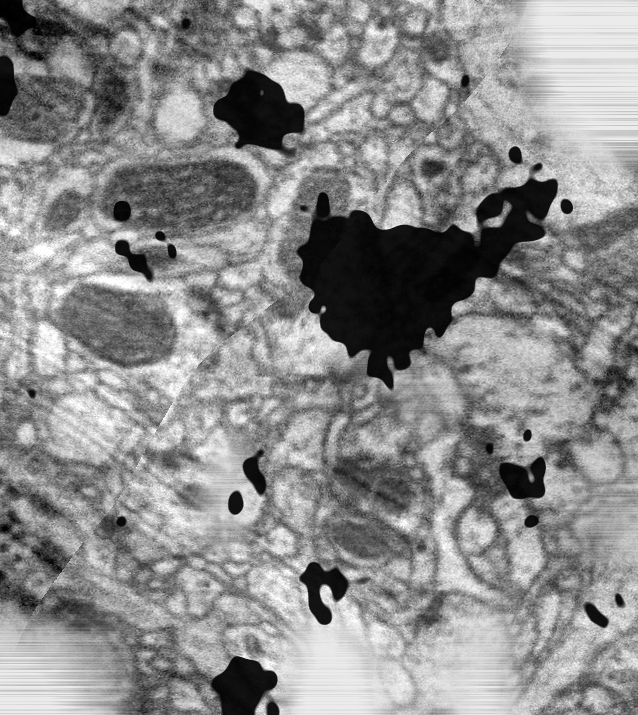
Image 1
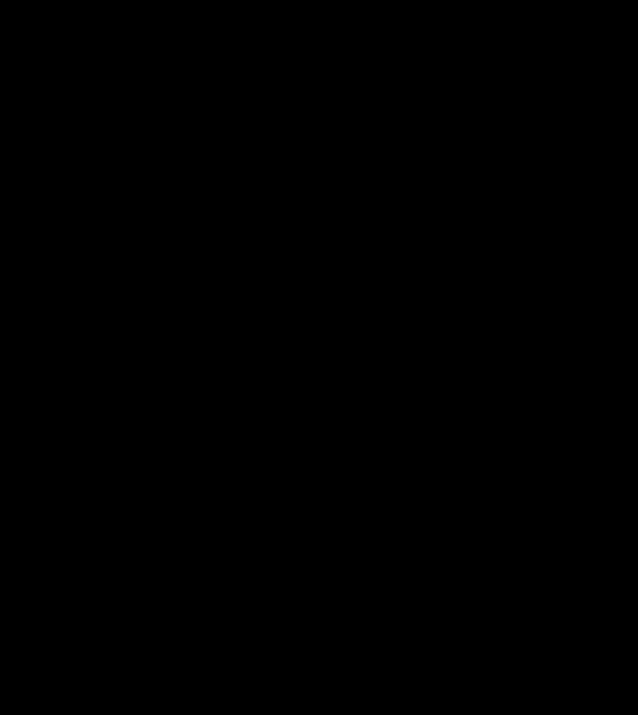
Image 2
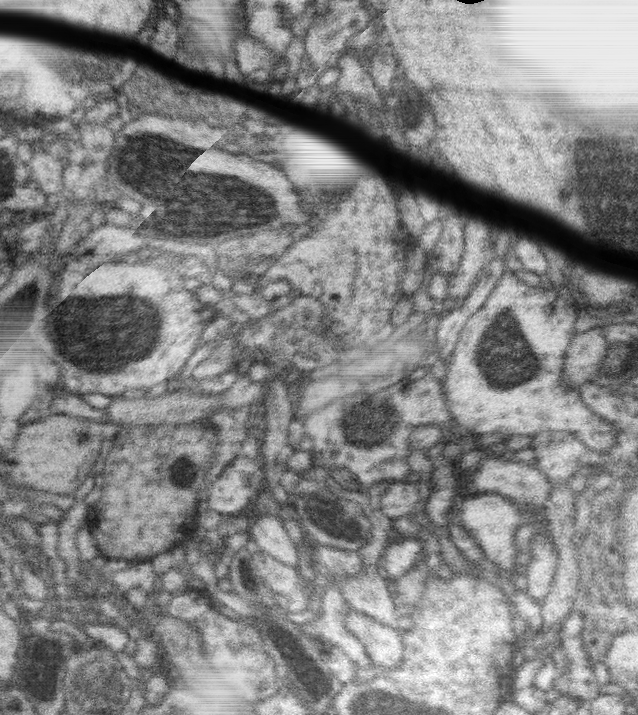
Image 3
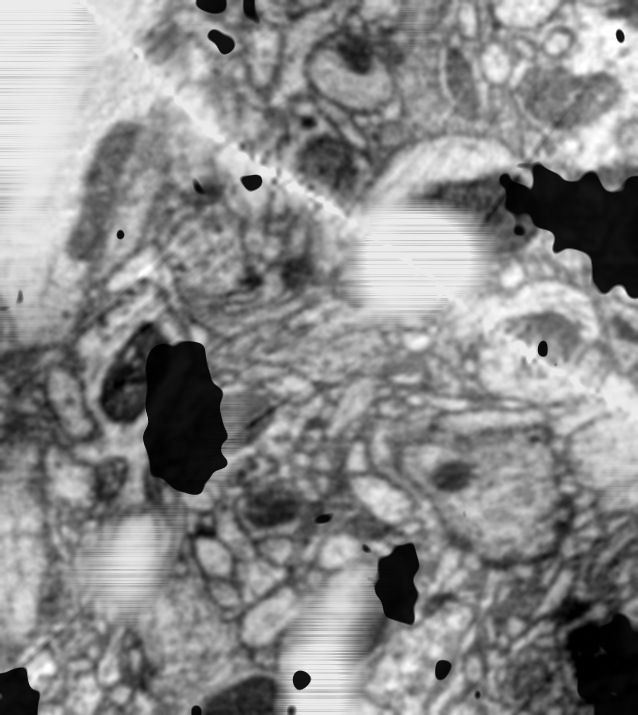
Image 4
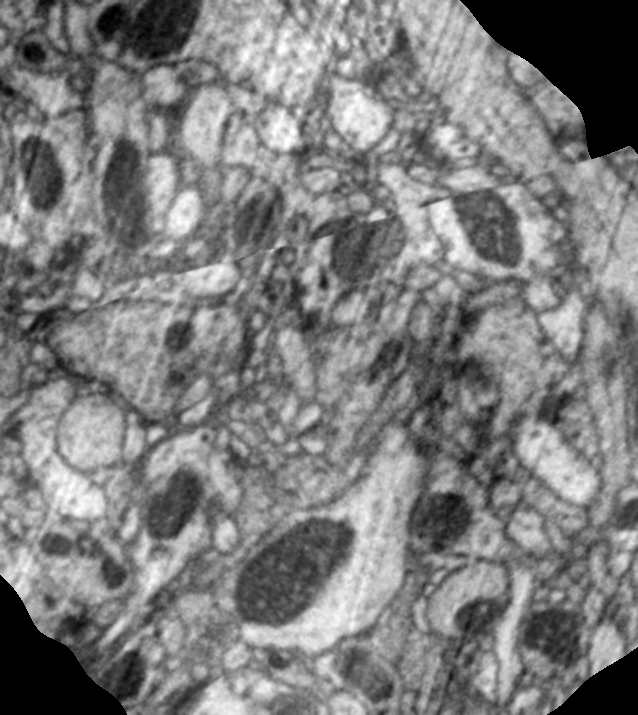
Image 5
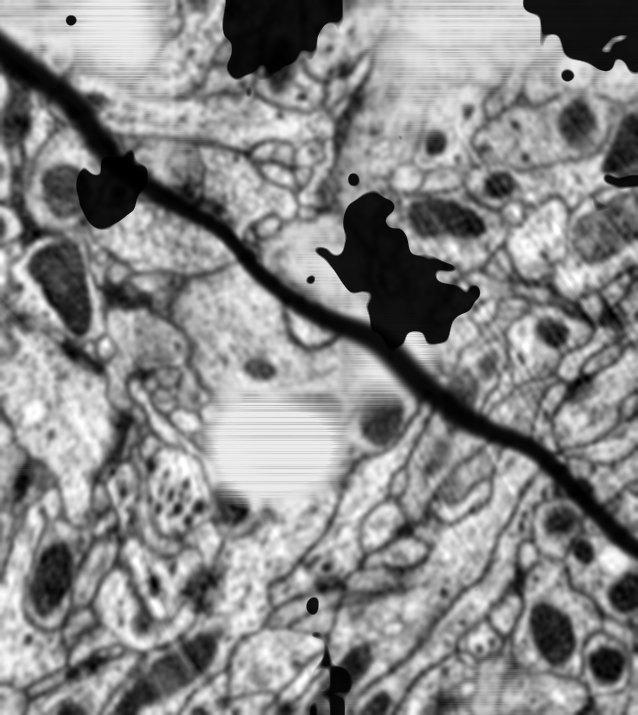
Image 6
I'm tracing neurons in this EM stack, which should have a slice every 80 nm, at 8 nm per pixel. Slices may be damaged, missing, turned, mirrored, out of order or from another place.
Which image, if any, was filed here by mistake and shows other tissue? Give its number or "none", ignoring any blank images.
6

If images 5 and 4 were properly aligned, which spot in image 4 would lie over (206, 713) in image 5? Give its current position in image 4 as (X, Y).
(611, 143)

